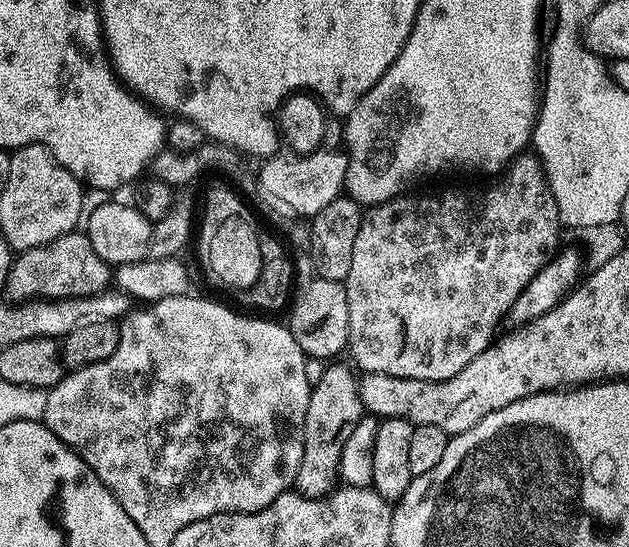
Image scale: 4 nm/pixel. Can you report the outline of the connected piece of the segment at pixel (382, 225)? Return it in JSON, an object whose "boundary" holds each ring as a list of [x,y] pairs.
{"boundary":[[[522,154],[509,161],[500,173],[498,184],[489,184],[478,192],[433,192],[430,196],[409,196],[402,194],[382,204],[374,204],[361,217],[359,234],[355,238],[355,247],[351,253],[351,270],[343,281],[347,290],[347,318],[349,319],[348,355],[353,355],[352,363],[362,373],[385,374],[391,378],[409,378],[423,382],[450,380],[474,360],[494,341],[493,331],[509,315],[509,307],[519,298],[519,294],[535,278],[535,274],[550,259],[551,253],[558,247],[557,235],[563,232],[559,210],[555,198],[549,189],[541,162],[533,154]]]}

